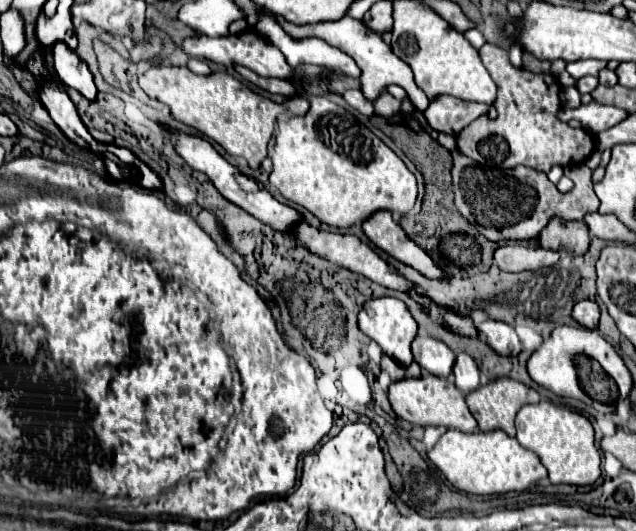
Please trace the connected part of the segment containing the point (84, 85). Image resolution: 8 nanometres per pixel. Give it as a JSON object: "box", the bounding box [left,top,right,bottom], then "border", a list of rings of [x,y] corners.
{"box":[52,42,96,100],"border":[[[56,42],[52,48],[54,52],[54,68],[64,84],[70,88],[76,88],[80,94],[84,94],[90,100],[96,100],[96,84],[92,78],[92,72],[88,70],[86,62],[78,58],[74,50],[70,50],[64,42]]]}

